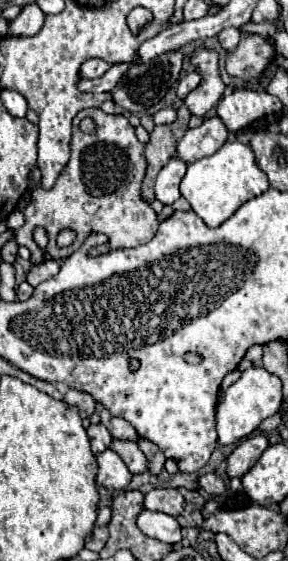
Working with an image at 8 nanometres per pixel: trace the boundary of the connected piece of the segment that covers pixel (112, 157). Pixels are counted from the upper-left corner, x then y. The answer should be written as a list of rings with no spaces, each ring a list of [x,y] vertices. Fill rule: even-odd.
[[[98,108],[80,110],[74,118],[72,132],[72,156],[62,174],[56,180],[56,186],[50,192],[36,188],[32,192],[32,200],[24,210],[24,226],[16,232],[16,240],[20,246],[26,246],[32,252],[30,262],[40,264],[46,262],[46,254],[54,262],[64,262],[74,250],[82,246],[90,232],[104,232],[109,240],[106,244],[92,249],[91,257],[107,254],[120,248],[136,248],[150,238],[154,238],[158,230],[158,216],[150,208],[148,202],[140,196],[140,184],[146,172],[146,156],[144,144],[138,142],[134,128],[122,114],[104,114]],[[84,118],[92,118],[96,122],[96,132],[86,134],[80,130],[80,122]],[[36,226],[44,226],[50,242],[46,250],[40,250],[32,240],[32,230]],[[62,230],[76,232],[76,240],[66,246],[56,246],[56,236]]]

